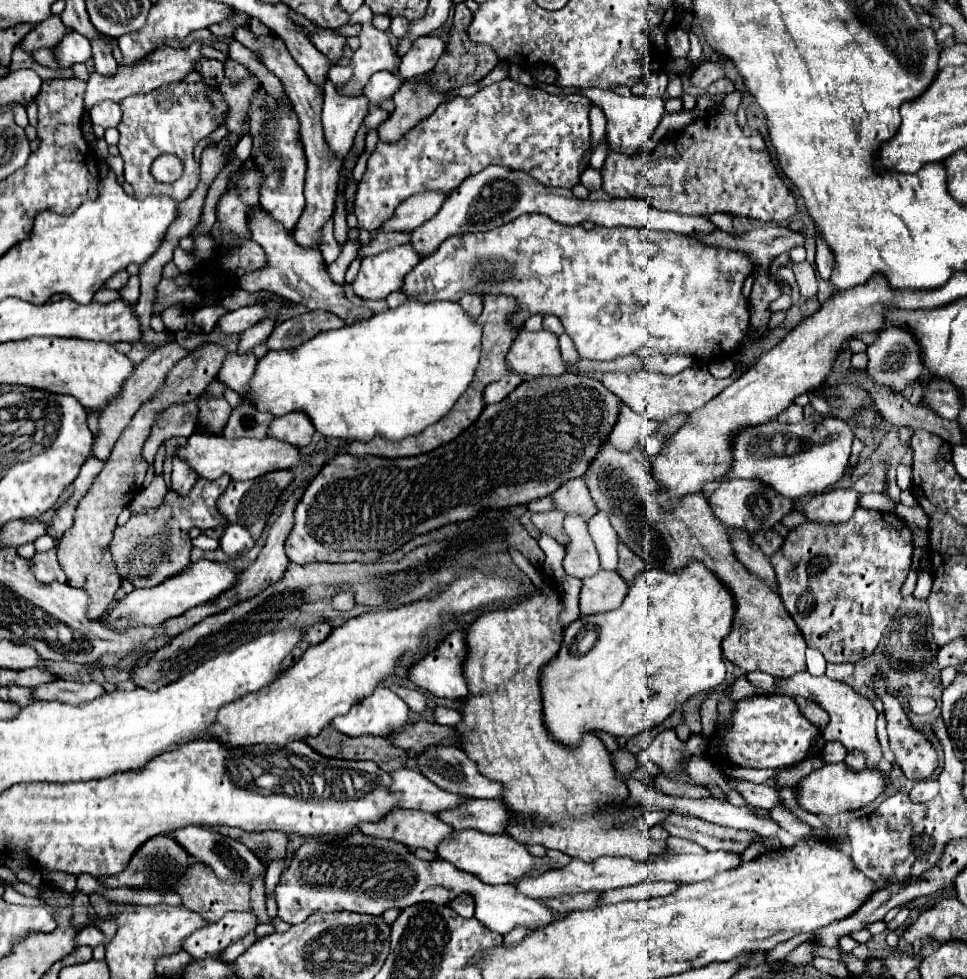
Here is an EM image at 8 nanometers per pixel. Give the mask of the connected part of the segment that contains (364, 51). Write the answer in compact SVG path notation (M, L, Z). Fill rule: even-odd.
M362 4L354 14L350 14L348 24L362 24L362 30L358 34L360 48L350 58L352 78L336 86L338 94L362 96L362 90L372 72L380 72L380 70L396 72L400 66L400 54L392 48L388 34L374 28L372 18L374 12L366 4Z

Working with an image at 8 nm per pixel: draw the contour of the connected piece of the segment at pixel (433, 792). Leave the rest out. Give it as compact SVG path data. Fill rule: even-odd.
M410 768L392 772L392 790L400 790L404 794L400 802L404 802L406 808L434 812L434 814L452 810L452 808L460 806L462 802L470 800L468 796L438 788L426 776L422 776L416 770L410 770Z

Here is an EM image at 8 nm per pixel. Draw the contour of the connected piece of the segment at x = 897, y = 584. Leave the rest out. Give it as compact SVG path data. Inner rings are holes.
M858 508L848 522L820 524L820 536L814 540L806 540L806 536L800 538L796 534L798 532L790 532L778 554L770 558L774 572L778 574L778 594L804 634L808 648L820 650L828 662L856 664L872 654L892 614L902 602L900 588L910 572L914 550L912 530L896 514Z

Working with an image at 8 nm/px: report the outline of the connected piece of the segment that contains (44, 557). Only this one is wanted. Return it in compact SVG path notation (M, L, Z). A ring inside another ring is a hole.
M54 546L48 552L36 552L30 560L30 572L40 580L40 582L68 582L56 554L58 546Z

